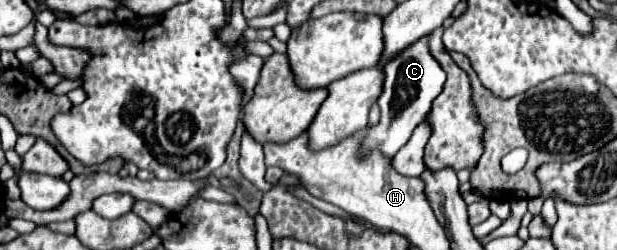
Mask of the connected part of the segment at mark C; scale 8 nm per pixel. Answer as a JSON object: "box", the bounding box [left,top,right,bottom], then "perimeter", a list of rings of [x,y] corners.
{"box":[364,36,446,156],"perimeter":[[[424,36],[416,40],[416,44],[410,44],[408,48],[404,48],[400,56],[394,56],[392,60],[388,60],[388,64],[384,66],[384,74],[386,74],[384,92],[378,100],[378,106],[382,110],[380,124],[376,124],[368,132],[364,140],[364,148],[368,148],[368,152],[378,148],[386,156],[394,156],[410,140],[414,128],[420,122],[424,122],[424,118],[428,116],[436,96],[444,88],[446,72],[440,68],[436,58],[432,58],[428,48],[428,36]]]}

